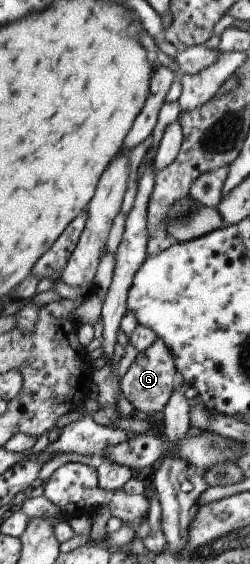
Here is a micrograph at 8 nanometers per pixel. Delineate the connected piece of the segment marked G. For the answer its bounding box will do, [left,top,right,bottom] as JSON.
[120,338,176,414]

